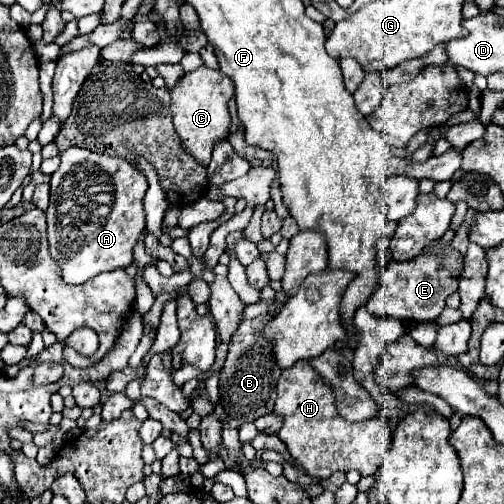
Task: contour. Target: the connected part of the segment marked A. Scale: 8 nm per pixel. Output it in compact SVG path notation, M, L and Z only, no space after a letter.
M73 147L59 155L61 165L51 175L51 203L47 215L49 253L61 265L61 277L67 285L83 285L99 273L127 269L133 263L133 247L145 231L143 197L147 191L145 175L125 159L99 155L89 149Z

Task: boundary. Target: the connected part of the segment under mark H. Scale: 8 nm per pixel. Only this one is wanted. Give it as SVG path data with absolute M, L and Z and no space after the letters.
M297 361L295 367L281 373L277 383L275 413L283 417L283 427L277 433L287 445L289 453L309 475L327 479L335 471L359 471L361 475L373 475L385 453L391 449L392 430L383 419L369 419L365 423L347 423L335 411L333 389L317 375L309 361Z

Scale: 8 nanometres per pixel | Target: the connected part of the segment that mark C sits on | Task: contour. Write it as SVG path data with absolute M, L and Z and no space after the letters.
M205 65L191 73L185 73L177 81L177 85L171 89L173 125L177 129L183 149L189 155L193 155L201 165L209 165L213 145L219 139L225 139L229 135L231 115L229 115L227 103L233 97L233 93L235 93L233 81L229 77L225 77L221 71L213 71Z

